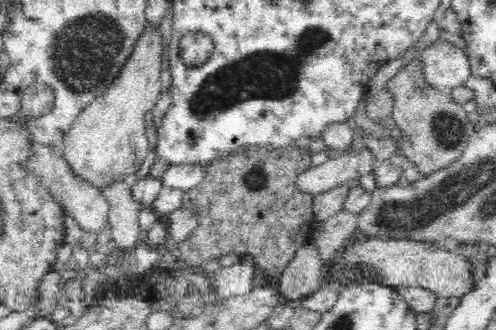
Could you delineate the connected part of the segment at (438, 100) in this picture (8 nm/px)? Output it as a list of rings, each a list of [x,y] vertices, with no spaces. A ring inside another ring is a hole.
[[[420,57],[405,64],[386,87],[395,95],[392,118],[406,142],[401,153],[417,167],[420,176],[431,176],[453,166],[470,143],[470,137],[475,136],[478,130],[463,106],[453,101],[449,91],[438,90],[424,80]]]

